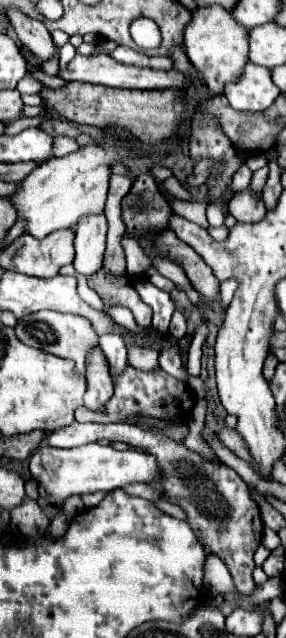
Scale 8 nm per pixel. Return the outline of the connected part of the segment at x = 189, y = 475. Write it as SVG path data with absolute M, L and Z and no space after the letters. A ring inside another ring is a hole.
M72 422L68 428L50 432L46 438L46 442L56 448L76 448L82 444L90 444L94 440L126 442L134 448L140 448L156 456L158 462L156 482L160 486L160 494L186 512L186 522L194 530L196 538L202 542L204 550L216 554L230 570L236 590L240 594L250 594L254 590L256 584L252 580L252 570L254 570L252 556L262 542L264 522L260 516L260 508L248 494L246 482L234 470L230 470L218 460L206 458L200 452L186 448L182 442L170 440L166 434L156 434L142 426ZM208 510L210 510L210 518L208 518Z

